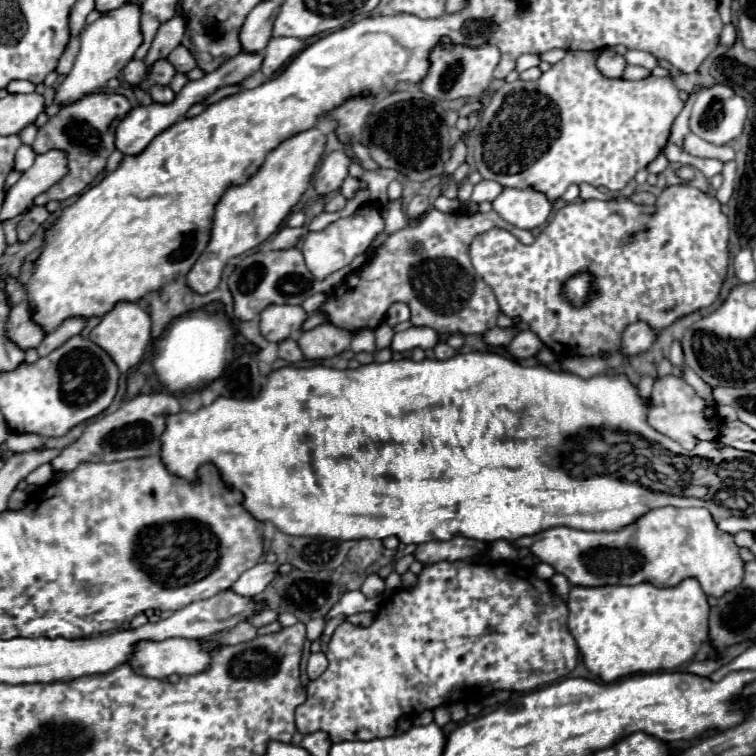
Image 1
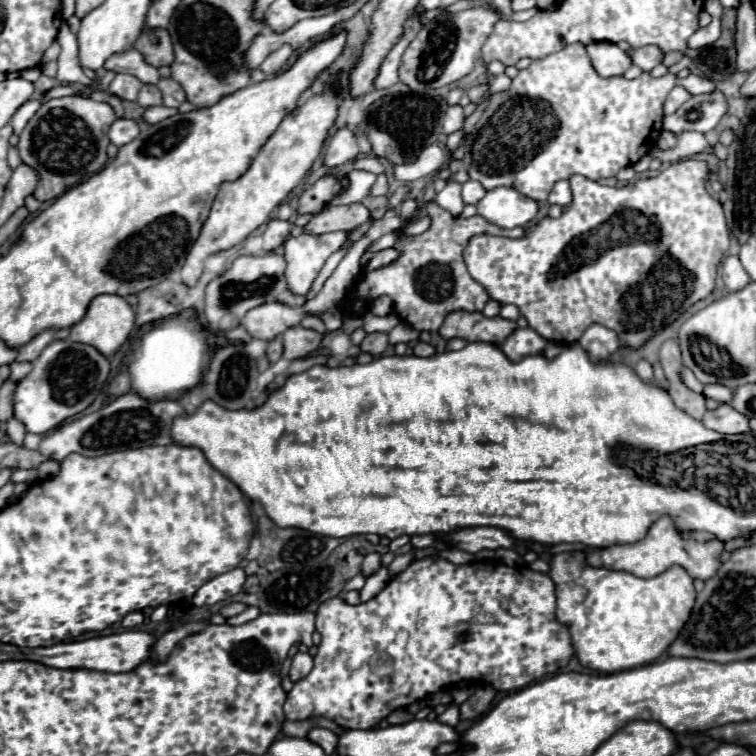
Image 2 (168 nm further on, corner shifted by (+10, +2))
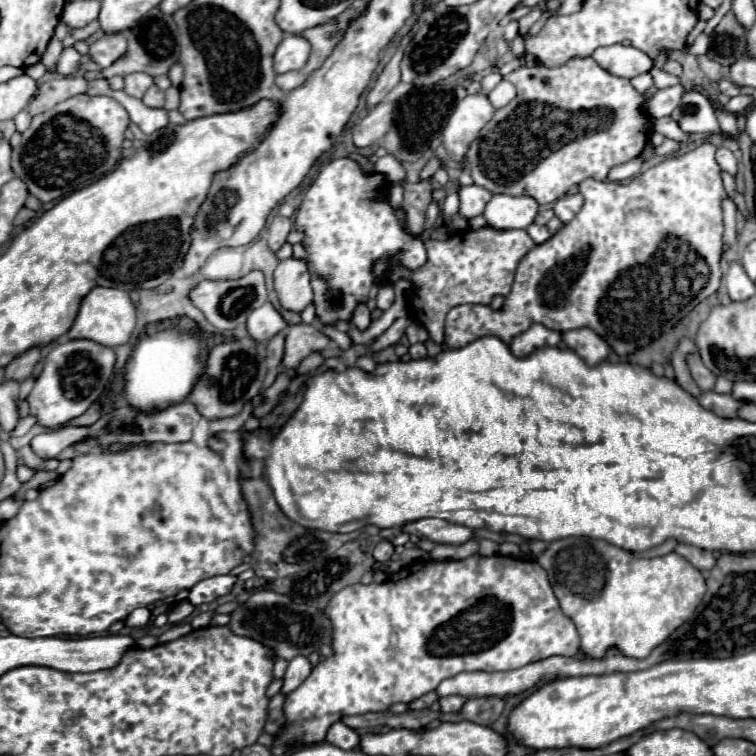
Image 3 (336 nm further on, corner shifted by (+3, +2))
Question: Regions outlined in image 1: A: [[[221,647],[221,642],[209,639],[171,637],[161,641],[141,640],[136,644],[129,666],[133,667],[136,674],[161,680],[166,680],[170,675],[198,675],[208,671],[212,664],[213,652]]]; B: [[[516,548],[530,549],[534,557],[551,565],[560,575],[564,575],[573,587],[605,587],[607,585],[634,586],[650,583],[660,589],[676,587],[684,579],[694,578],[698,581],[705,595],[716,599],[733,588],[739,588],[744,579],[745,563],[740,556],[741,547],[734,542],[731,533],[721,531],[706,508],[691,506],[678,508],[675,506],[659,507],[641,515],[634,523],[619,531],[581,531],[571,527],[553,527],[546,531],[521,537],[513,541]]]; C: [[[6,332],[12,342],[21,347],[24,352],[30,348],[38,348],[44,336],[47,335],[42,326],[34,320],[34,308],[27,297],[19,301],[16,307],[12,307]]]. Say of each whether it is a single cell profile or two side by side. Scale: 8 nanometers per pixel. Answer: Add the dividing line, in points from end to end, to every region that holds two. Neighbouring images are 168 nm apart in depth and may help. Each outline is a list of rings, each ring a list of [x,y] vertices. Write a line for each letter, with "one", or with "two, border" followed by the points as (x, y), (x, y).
A: one
B: one
C: one

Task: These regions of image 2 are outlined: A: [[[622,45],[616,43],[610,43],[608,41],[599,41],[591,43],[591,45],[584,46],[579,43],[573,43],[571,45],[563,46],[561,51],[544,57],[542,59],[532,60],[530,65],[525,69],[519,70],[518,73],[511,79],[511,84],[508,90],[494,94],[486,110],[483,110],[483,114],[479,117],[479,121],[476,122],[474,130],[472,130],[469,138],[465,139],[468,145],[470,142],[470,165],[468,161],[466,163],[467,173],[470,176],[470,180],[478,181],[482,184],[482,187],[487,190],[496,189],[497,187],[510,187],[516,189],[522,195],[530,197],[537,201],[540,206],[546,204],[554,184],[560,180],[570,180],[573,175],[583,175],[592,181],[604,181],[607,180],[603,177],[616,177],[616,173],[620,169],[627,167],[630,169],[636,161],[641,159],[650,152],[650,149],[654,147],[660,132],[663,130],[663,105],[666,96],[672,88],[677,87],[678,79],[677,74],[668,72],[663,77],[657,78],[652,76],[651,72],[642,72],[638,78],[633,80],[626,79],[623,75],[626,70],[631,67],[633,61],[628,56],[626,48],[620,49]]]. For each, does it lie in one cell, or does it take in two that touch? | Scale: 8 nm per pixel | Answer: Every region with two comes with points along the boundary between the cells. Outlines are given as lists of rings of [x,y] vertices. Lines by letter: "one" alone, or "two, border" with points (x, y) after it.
A: two, border (586, 46), (585, 49), (591, 65), (601, 76), (622, 76)

